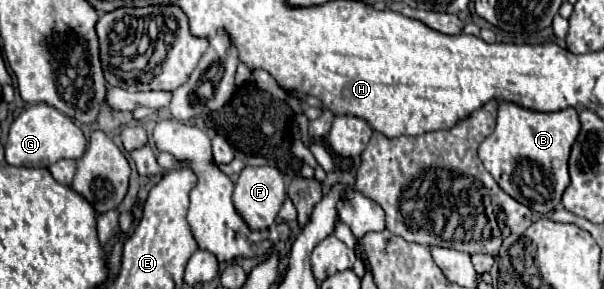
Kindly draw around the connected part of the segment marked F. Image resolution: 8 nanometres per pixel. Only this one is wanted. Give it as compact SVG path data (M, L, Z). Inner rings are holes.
M268 165L266 167L244 167L236 181L236 189L232 195L232 203L238 215L246 221L246 225L252 231L262 231L262 229L272 227L284 199L286 199L286 185L284 185L282 173Z

